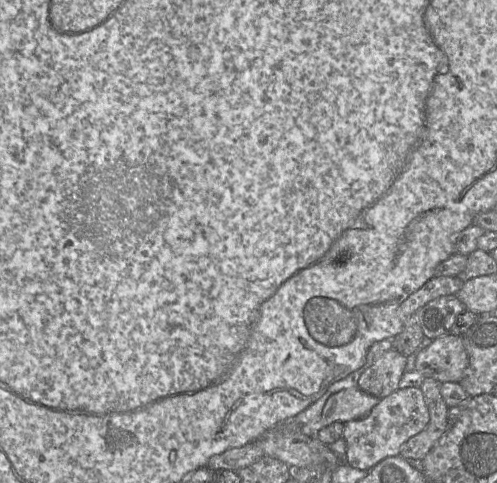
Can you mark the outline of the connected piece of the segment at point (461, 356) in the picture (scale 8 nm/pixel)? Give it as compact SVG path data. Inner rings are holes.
M446 334L434 339L418 354L415 370L440 383L459 382L468 363L462 337Z

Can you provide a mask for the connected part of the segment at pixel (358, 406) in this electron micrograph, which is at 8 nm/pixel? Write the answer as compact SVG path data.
M359 389L341 390L331 395L326 401L321 415L300 427L307 436L316 437L324 427L334 423L347 423L367 416L379 403L380 399Z

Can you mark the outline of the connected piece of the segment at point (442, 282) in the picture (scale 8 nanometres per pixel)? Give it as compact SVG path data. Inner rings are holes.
M433 276L400 305L400 319L404 323L413 320L421 307L438 297L456 295L463 284L458 276Z

